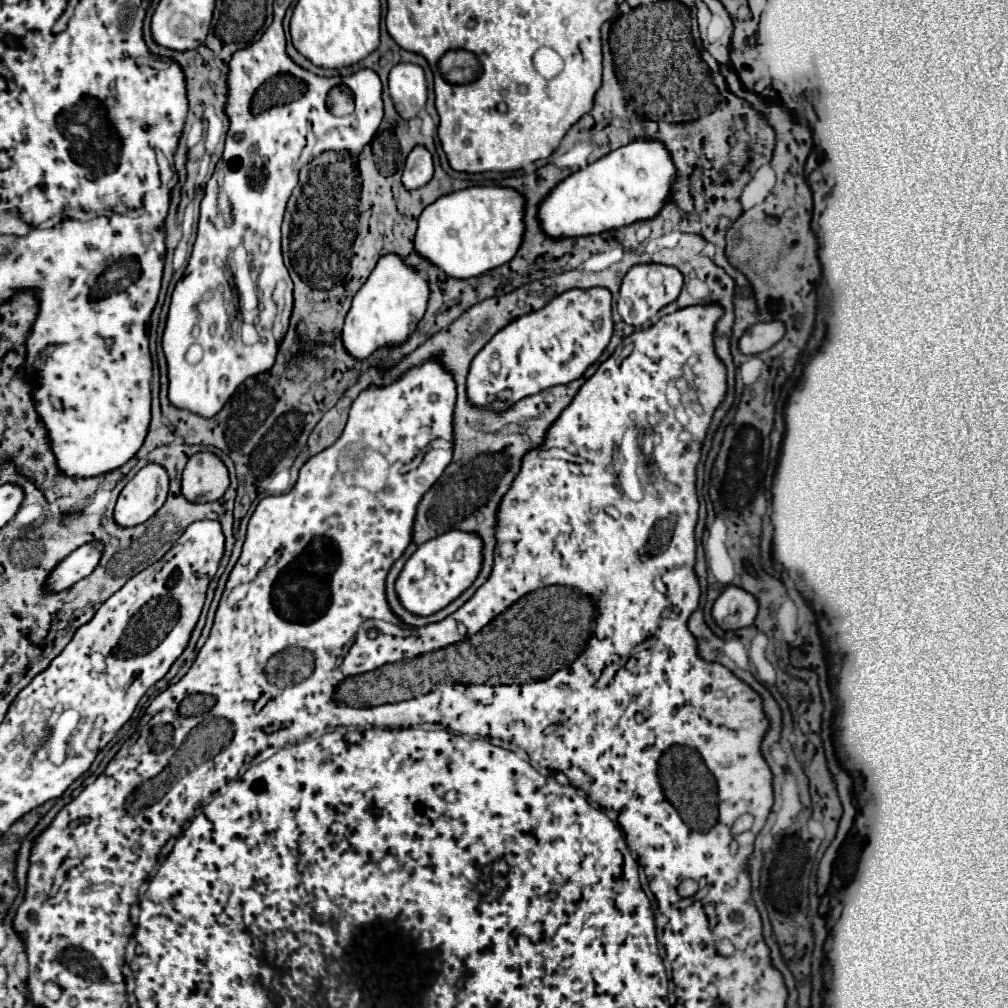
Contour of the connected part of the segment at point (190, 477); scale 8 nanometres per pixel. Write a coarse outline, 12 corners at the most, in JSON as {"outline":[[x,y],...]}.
{"outline":[[211,452],[191,456],[181,474],[181,496],[219,500],[227,468]]}

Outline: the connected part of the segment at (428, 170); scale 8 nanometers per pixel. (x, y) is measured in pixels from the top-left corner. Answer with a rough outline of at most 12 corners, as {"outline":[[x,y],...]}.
{"outline":[[415,146],[405,160],[401,182],[407,190],[433,176],[431,154]]}

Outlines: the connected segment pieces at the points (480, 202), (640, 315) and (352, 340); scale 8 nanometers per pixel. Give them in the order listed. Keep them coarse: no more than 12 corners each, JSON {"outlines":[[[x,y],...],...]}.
{"outlines":[[[473,186],[429,204],[413,250],[467,280],[507,264],[525,198]],[[633,266],[617,298],[621,318],[645,324],[673,302],[683,274]],[[383,256],[341,330],[365,360],[401,346],[429,300],[427,280]]]}

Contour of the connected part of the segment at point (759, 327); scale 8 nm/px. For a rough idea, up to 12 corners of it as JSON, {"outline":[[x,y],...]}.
{"outline":[[761,322],[739,338],[739,352],[761,354],[785,334],[781,322]]}

